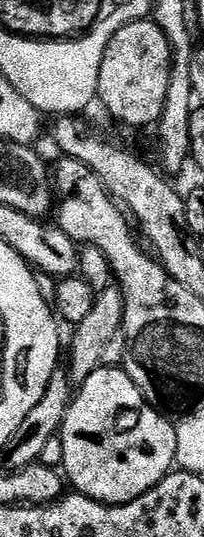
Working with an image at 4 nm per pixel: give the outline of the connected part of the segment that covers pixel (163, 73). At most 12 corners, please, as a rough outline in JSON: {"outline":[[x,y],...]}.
{"outline":[[153,20],[123,25],[97,97],[123,125],[154,126],[169,92],[170,43]]}

